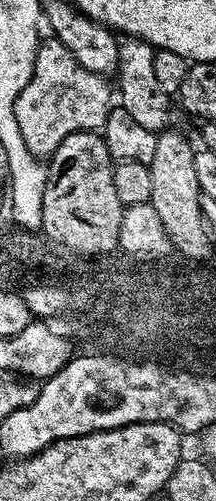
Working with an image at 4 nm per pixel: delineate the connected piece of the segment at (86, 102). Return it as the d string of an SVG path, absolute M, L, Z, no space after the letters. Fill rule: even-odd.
M45 39L36 49L32 76L16 99L18 130L22 130L22 138L32 155L51 157L66 134L103 129L108 112L114 107L114 88L107 82L103 75L86 70L60 40Z

